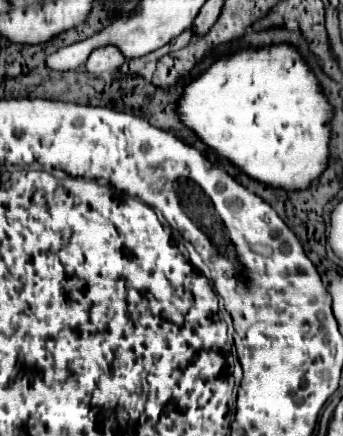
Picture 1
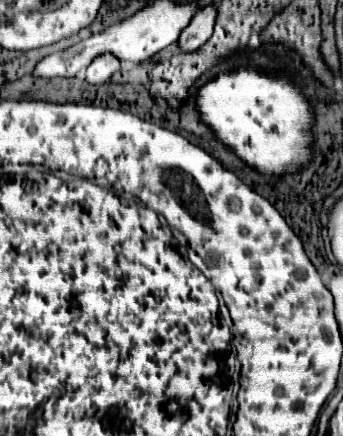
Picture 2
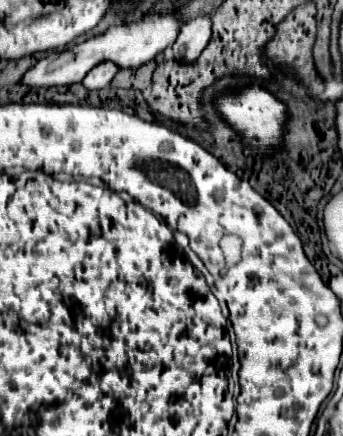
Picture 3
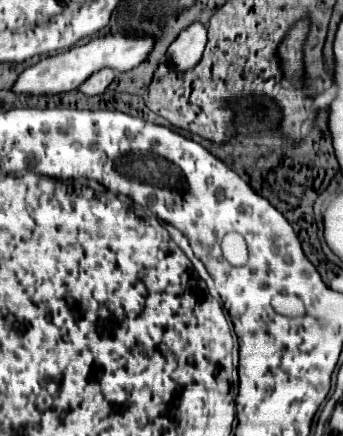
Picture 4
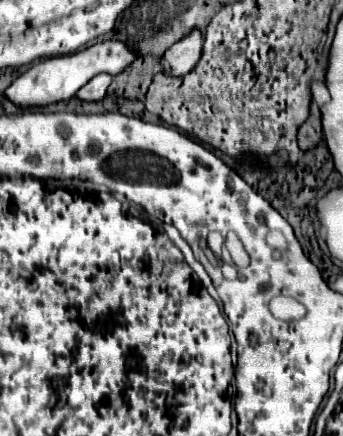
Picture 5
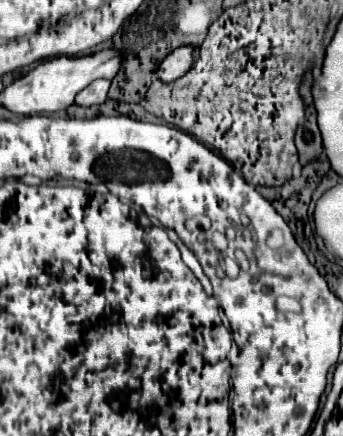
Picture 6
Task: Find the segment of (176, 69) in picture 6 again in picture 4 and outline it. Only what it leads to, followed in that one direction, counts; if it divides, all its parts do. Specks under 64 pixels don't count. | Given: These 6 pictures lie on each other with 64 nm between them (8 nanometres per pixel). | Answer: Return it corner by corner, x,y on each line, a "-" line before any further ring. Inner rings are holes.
194,22
186,26
168,48
172,66
180,70
194,68
200,62
206,40
208,40
208,32
202,22

